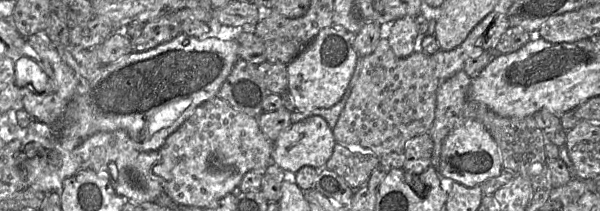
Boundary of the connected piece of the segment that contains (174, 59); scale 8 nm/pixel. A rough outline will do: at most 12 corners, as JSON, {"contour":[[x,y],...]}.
{"contour":[[181,32],[101,64],[55,123],[32,120],[27,186],[59,193],[78,148],[137,150],[217,96],[234,39]]}

